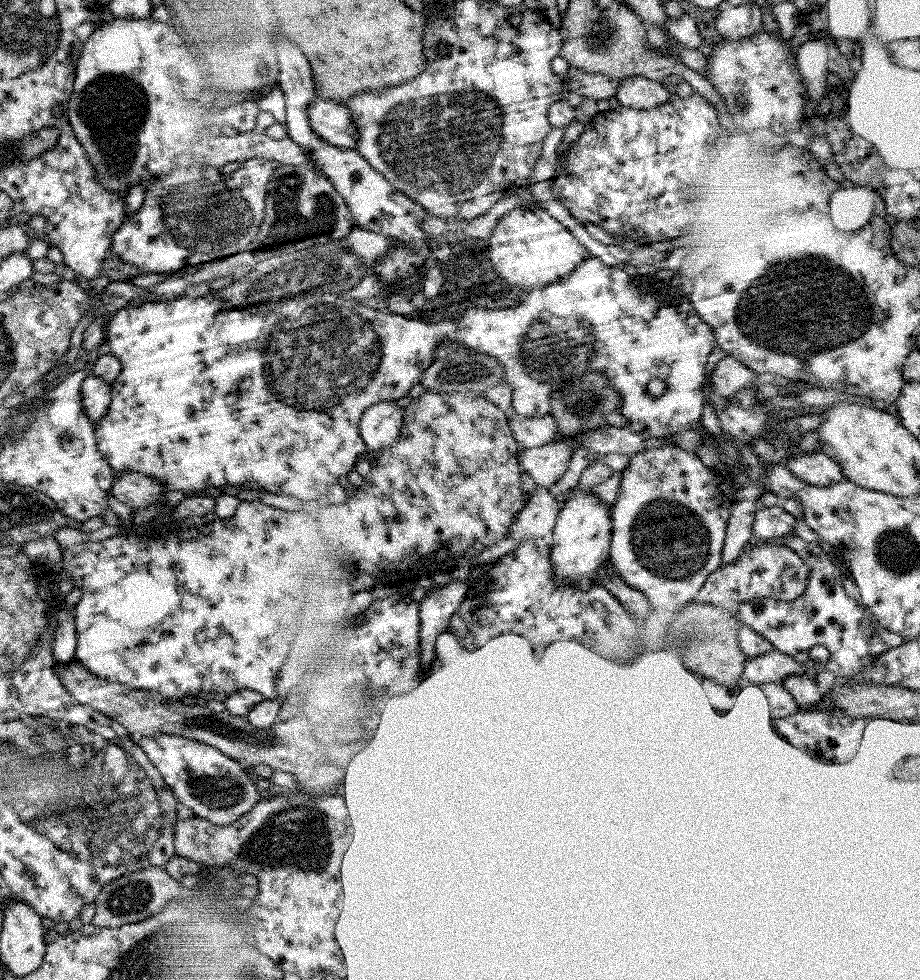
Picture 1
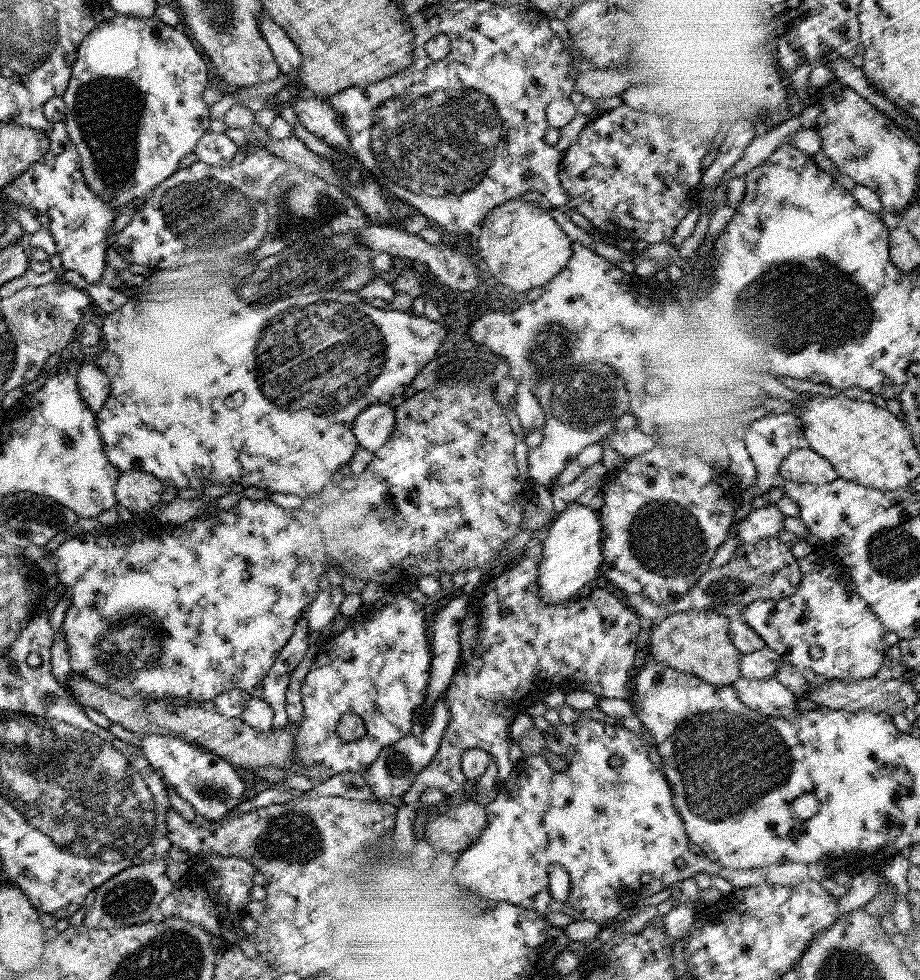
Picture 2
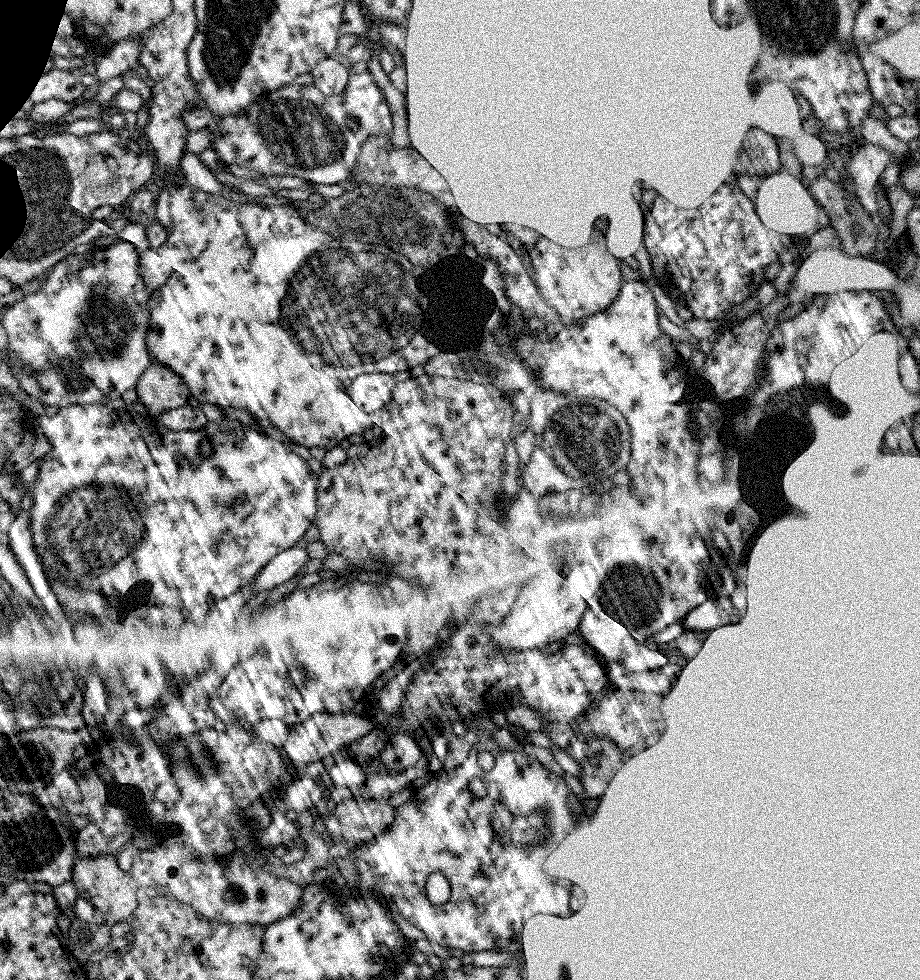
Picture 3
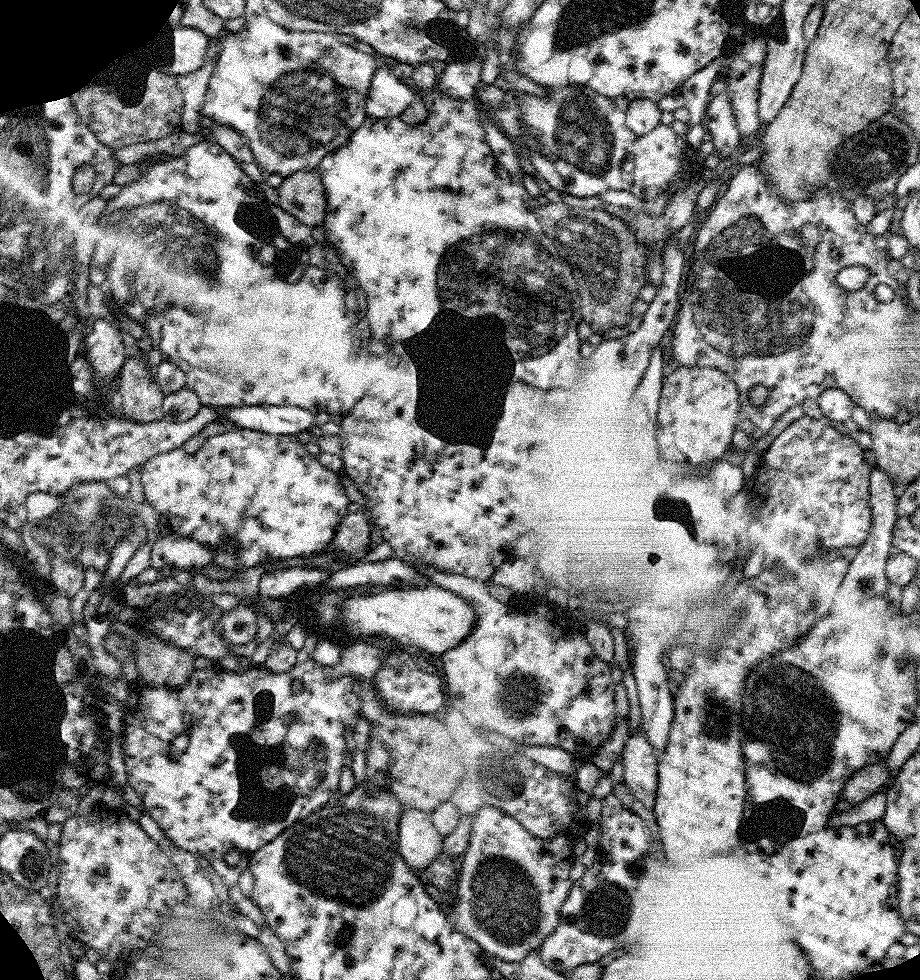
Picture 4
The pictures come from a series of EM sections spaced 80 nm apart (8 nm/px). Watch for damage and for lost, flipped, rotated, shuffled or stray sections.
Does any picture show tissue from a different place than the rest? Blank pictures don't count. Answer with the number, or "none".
none

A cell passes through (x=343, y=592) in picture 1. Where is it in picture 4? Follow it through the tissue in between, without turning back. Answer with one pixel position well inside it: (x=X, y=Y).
(x=283, y=420)

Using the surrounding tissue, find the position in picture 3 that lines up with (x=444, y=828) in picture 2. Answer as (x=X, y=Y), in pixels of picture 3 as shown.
(x=349, y=808)

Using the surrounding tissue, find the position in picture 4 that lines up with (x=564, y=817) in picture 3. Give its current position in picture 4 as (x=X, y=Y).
(x=315, y=785)

